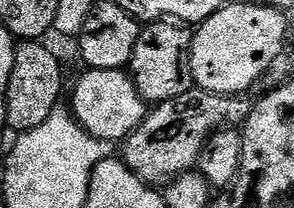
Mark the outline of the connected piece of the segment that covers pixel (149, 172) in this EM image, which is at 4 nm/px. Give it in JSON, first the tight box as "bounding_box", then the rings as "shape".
{"bounding_box":[122,88,254,184],"shape":[[[193,88],[149,109],[144,123],[122,143],[122,161],[143,182],[167,184],[173,178],[195,171],[205,153],[209,138],[224,127],[239,127],[250,116],[254,102],[248,94],[212,94]]]}

